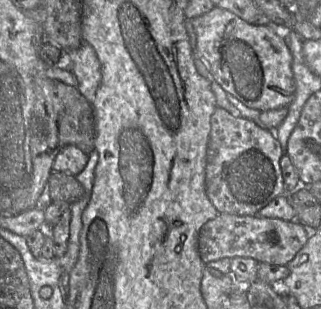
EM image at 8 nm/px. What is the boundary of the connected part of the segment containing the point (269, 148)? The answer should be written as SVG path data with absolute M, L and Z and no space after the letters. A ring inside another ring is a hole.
M217 108L211 117L206 164L206 192L217 211L239 216L255 216L275 198L287 194L280 166L284 154L274 130L267 130L244 118L235 118L226 110Z

